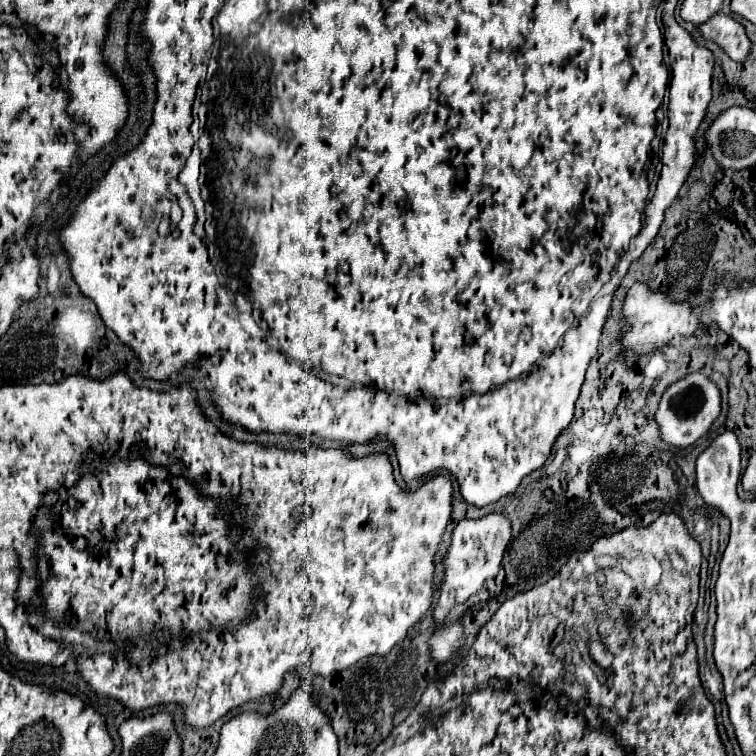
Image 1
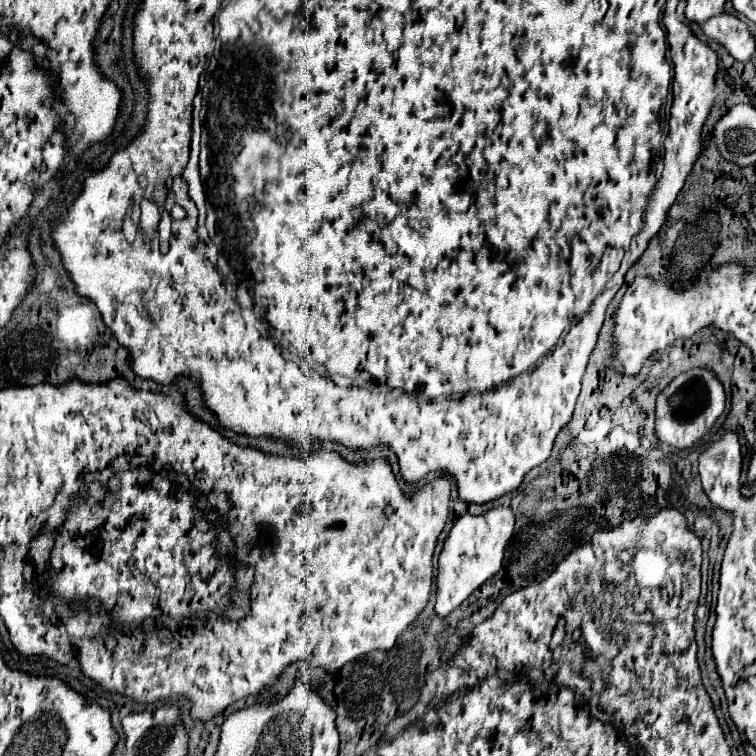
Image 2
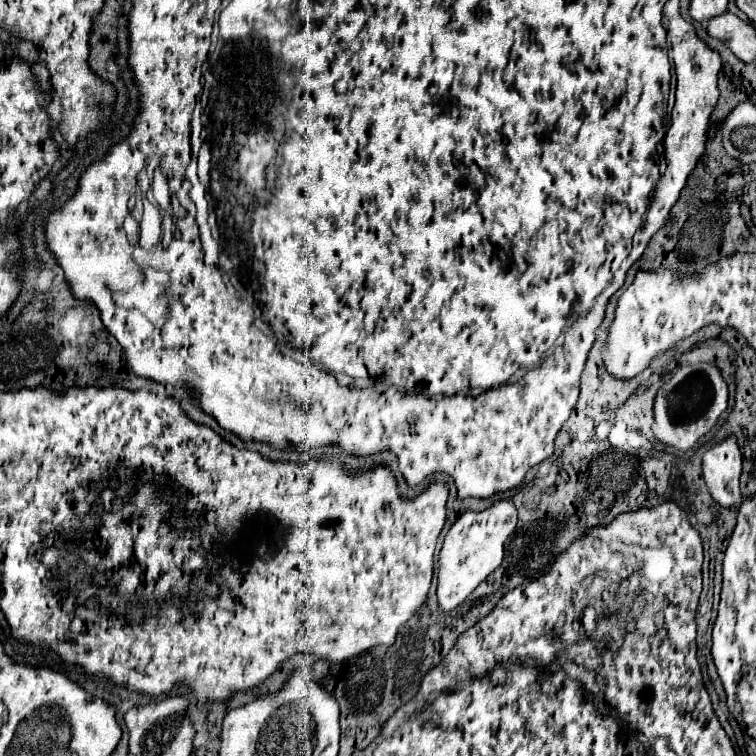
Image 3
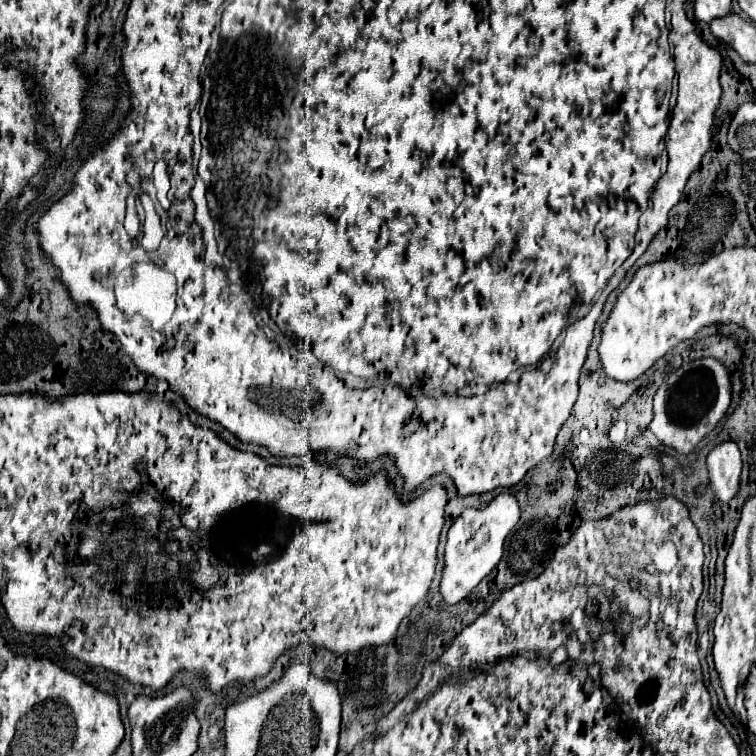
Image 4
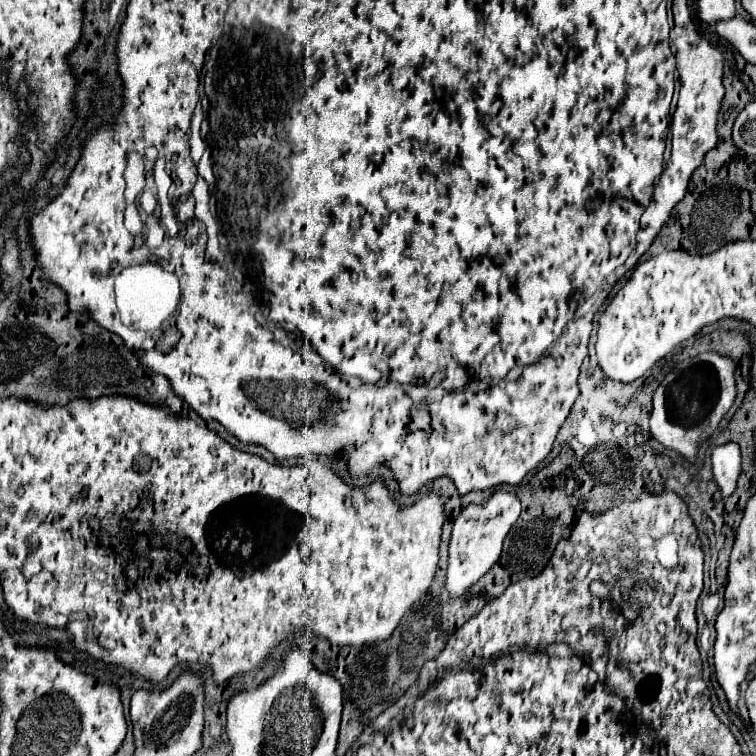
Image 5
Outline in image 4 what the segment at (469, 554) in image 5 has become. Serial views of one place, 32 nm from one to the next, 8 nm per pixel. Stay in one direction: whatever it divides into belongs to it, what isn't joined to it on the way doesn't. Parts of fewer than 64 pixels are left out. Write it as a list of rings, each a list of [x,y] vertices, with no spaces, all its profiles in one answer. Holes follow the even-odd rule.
[[[498,494],[492,502],[482,508],[466,508],[448,532],[448,542],[444,550],[444,576],[440,592],[446,604],[456,604],[464,600],[480,580],[496,568],[502,558],[502,546],[510,530],[520,518],[520,506],[514,494]]]

